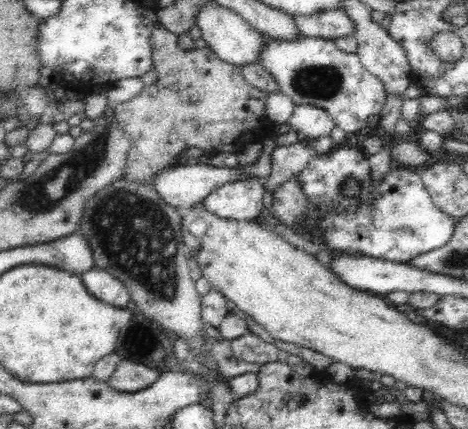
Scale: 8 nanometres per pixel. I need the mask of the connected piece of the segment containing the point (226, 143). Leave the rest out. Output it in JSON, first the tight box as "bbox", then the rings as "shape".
{"bbox":[114,26,266,184],"shape":[[[158,26],[151,35],[153,70],[157,73],[157,82],[146,85],[140,94],[128,102],[114,105],[116,121],[131,138],[133,146],[126,156],[124,178],[128,181],[140,181],[153,184],[160,170],[178,166],[181,154],[190,148],[198,148],[209,154],[238,153],[248,143],[253,143],[254,130],[258,130],[266,116],[266,98],[262,90],[251,86],[242,77],[240,68],[222,62],[208,47],[183,50],[178,43],[178,35]]]}

